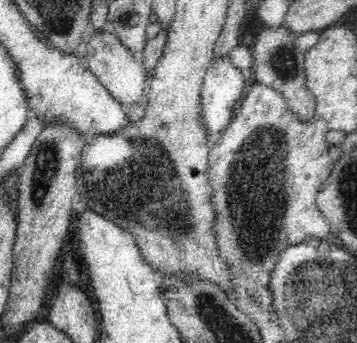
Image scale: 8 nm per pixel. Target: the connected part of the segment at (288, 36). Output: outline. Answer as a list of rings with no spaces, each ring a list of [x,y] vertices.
[[[280,24],[278,28],[267,26],[256,34],[252,53],[252,67],[254,68],[253,82],[273,89],[286,100],[287,108],[294,113],[294,117],[302,123],[310,123],[316,115],[316,102],[309,86],[306,85],[305,51],[295,47],[295,36]]]

